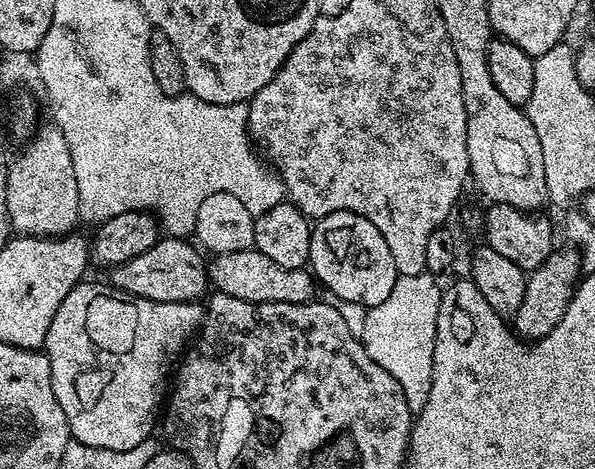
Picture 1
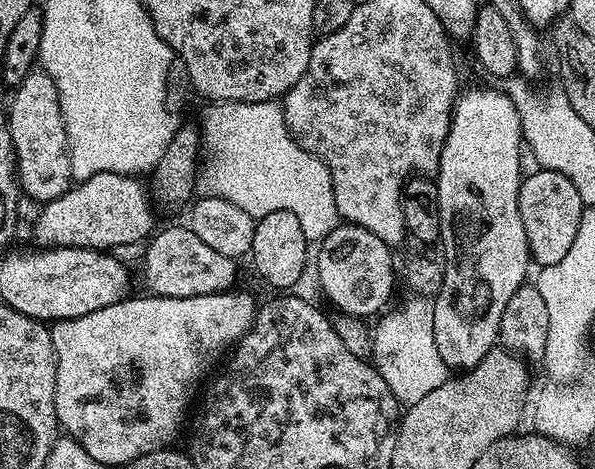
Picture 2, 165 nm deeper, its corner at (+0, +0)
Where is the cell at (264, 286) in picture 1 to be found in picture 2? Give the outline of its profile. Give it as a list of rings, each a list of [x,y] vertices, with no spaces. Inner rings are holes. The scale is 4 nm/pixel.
[[[176,224],[173,228],[162,228],[147,241],[148,249],[144,252],[144,284],[151,295],[198,298],[202,294],[227,292],[235,285],[232,283],[236,280],[237,261],[233,257],[218,254],[218,250],[206,246],[191,226],[183,228]]]

